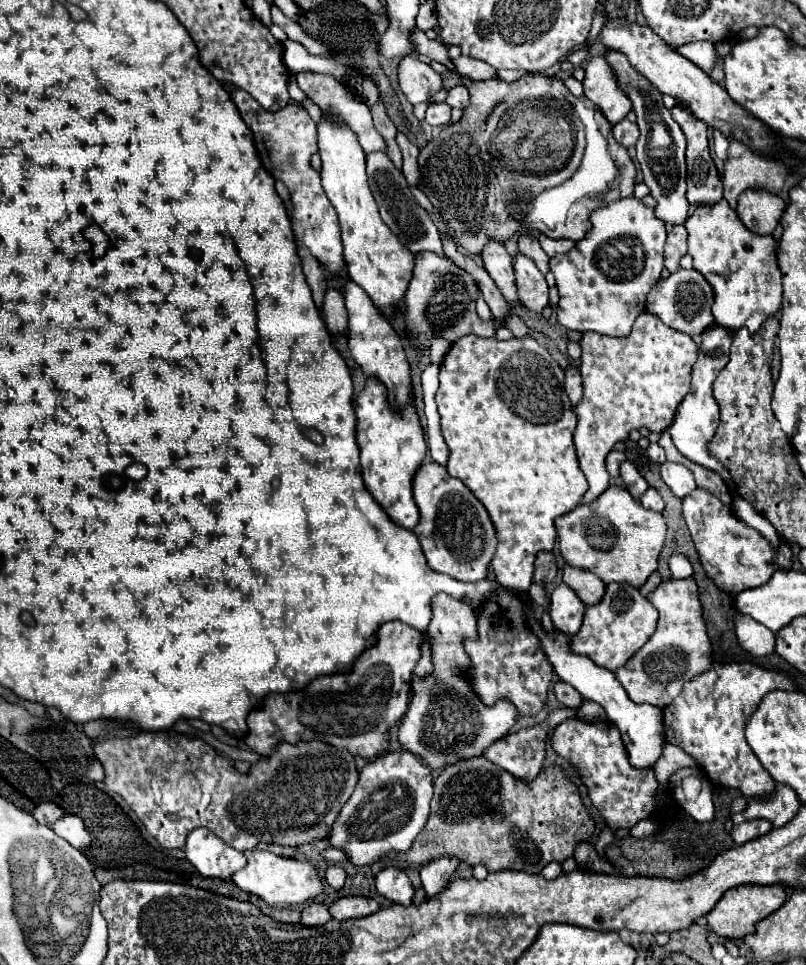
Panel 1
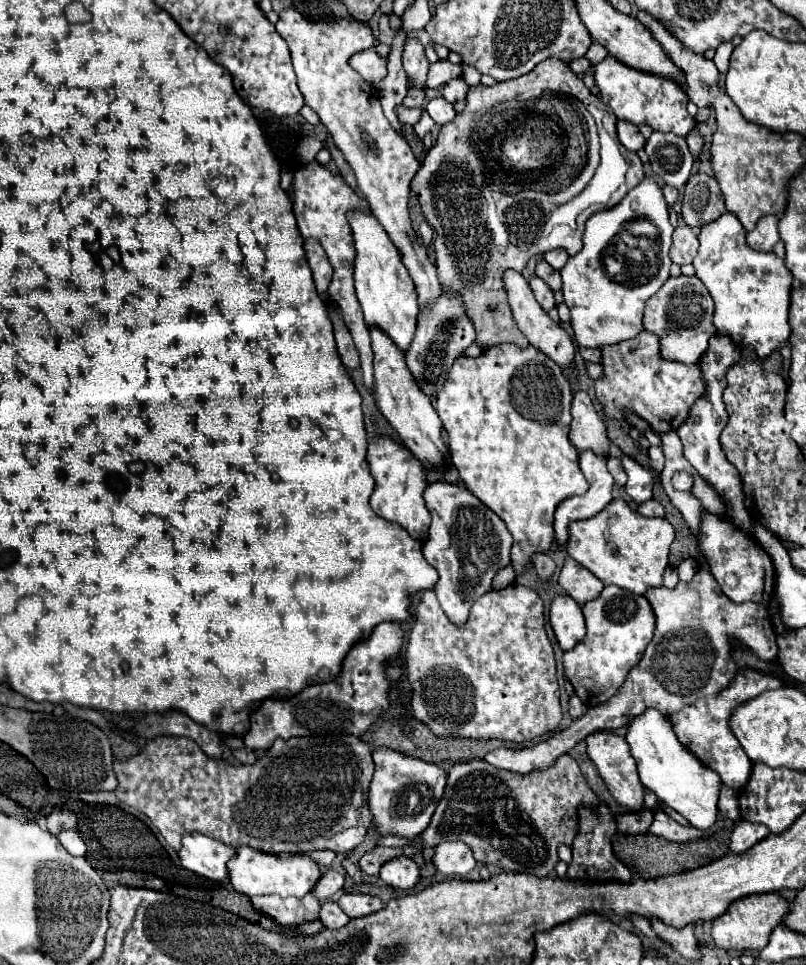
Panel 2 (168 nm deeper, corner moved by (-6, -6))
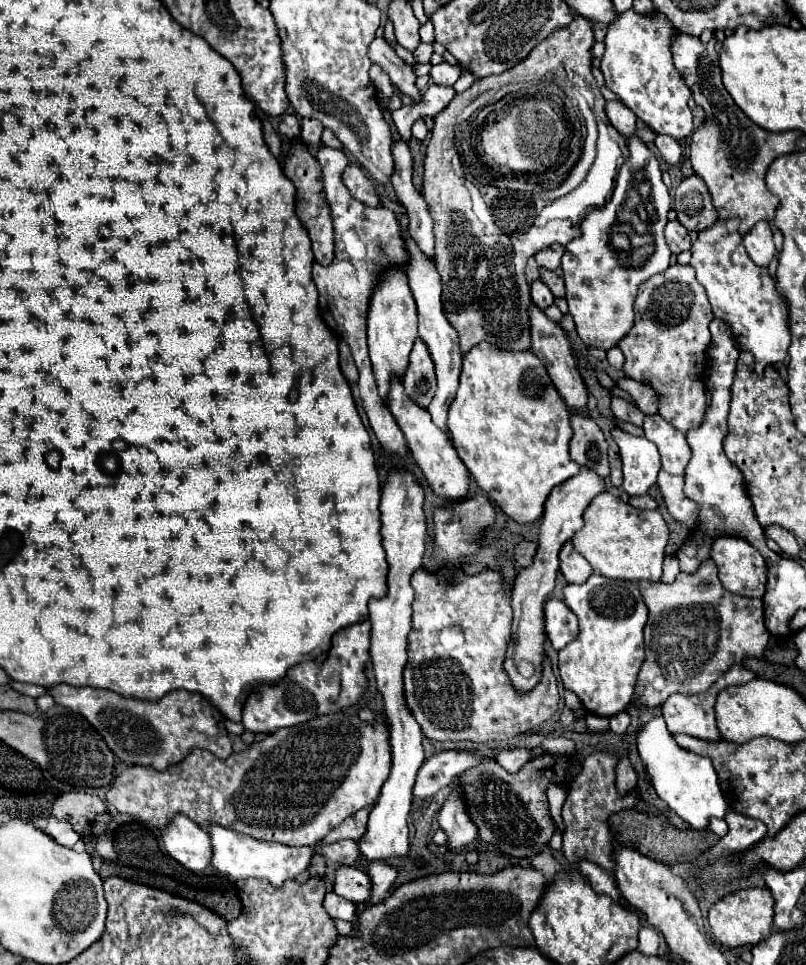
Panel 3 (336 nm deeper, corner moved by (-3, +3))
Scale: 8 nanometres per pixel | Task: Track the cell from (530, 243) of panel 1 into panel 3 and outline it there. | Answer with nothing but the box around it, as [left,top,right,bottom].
[539,268,565,296]

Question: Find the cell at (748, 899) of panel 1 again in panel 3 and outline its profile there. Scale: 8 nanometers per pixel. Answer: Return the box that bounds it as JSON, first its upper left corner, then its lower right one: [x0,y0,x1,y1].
[709,888,775,948]

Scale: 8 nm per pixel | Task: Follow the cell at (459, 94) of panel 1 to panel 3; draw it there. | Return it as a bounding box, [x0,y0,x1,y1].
[429,62,461,86]

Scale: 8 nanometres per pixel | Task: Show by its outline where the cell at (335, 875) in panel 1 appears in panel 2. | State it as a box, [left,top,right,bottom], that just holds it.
[312,869,344,903]

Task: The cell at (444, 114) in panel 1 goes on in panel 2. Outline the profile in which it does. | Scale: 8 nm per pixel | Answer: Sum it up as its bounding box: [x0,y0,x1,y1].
[426,97,456,125]

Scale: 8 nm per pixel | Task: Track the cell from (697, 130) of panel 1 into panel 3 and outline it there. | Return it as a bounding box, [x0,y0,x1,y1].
[675,174,717,232]

